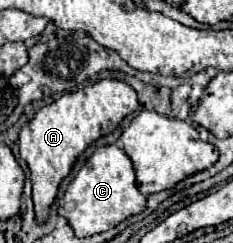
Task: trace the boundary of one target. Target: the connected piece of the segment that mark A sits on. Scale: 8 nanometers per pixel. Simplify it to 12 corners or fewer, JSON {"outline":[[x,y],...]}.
{"outline":[[124,80],[40,108],[20,130],[38,224],[78,156],[136,108]]}

